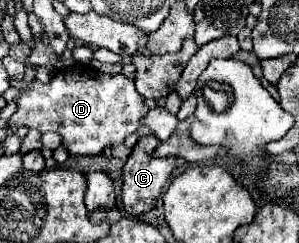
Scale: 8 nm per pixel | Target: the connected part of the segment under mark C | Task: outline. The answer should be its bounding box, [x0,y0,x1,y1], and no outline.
[123,148,175,216]

